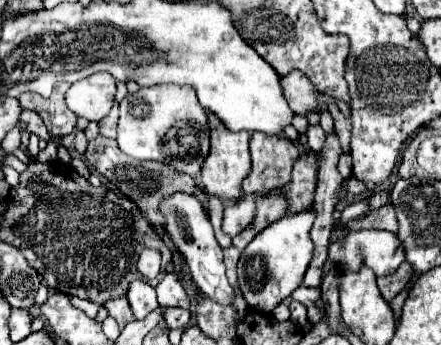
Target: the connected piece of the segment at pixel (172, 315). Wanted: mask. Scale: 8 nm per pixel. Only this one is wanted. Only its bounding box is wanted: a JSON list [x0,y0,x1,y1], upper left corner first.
[165,308,191,328]

